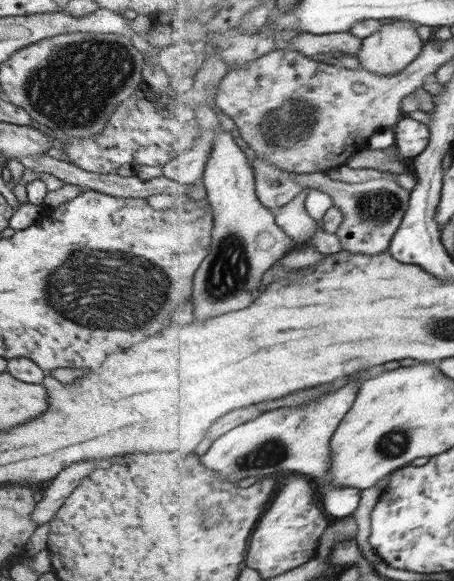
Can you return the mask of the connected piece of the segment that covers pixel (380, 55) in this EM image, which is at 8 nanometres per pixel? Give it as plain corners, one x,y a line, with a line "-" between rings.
404,19
385,24
379,31
364,39
364,46
358,54
364,67
376,74
392,76
408,69
423,53
426,40
419,33
419,25

